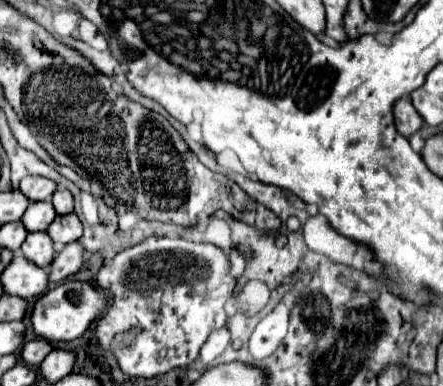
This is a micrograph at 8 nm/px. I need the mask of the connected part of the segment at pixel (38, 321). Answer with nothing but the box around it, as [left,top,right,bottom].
[31,280,107,342]

